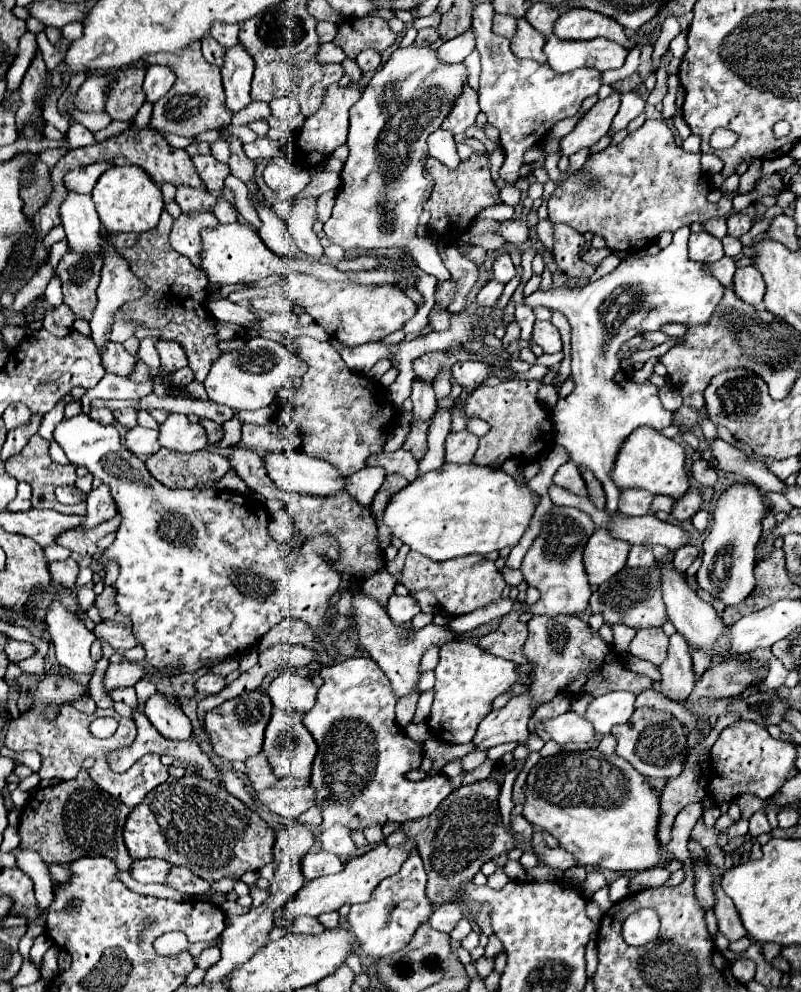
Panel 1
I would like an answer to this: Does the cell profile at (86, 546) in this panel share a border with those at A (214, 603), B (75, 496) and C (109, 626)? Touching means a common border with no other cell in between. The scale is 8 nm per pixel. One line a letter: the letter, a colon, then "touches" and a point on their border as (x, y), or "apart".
A: touches (120, 522)
B: apart
C: apart

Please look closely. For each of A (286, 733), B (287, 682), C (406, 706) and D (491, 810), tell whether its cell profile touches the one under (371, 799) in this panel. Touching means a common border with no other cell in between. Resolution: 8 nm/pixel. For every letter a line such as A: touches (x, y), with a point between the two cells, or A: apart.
A: touches (314, 741)
B: touches (314, 702)
C: touches (395, 716)
D: touches (432, 812)

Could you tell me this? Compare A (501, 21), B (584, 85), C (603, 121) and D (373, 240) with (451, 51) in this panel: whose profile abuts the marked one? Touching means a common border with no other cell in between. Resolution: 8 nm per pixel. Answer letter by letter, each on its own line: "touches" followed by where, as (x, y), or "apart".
A: apart
B: touches (474, 37)
C: apart
D: touches (446, 64)

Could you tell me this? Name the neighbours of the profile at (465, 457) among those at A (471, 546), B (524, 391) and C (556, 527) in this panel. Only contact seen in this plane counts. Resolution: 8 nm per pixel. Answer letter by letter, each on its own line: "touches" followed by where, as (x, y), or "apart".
A: touches (459, 463)
B: touches (476, 450)
C: apart

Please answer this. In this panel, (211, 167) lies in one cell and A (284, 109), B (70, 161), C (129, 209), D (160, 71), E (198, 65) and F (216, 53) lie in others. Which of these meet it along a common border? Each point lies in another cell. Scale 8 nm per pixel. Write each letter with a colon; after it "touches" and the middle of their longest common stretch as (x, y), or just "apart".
A: apart
B: touches (196, 172)
C: apart
D: apart
E: apart
F: apart

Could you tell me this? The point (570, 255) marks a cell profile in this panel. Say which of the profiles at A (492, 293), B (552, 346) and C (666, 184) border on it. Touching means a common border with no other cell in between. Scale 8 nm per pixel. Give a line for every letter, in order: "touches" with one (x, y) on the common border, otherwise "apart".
A: apart
B: apart
C: touches (570, 226)

